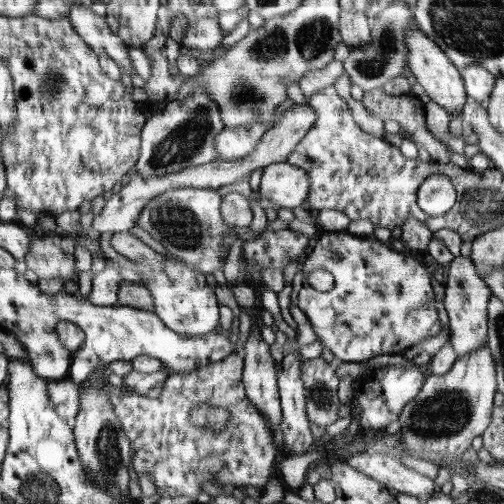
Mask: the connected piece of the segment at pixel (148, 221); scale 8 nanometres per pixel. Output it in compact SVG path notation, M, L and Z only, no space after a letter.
M182 188L158 194L142 209L137 226L158 240L170 254L179 256L186 264L196 265L208 279L225 266L222 256L228 256L229 250L224 250L226 246L224 242L218 242L218 238L232 226L224 224L220 214L220 198L214 190Z

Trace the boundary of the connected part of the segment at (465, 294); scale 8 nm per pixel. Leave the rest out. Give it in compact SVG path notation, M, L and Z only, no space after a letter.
M455 256L444 268L446 278L443 304L450 322L449 341L457 358L475 352L489 341L488 306L492 296L491 288L480 279L475 263L468 256Z

